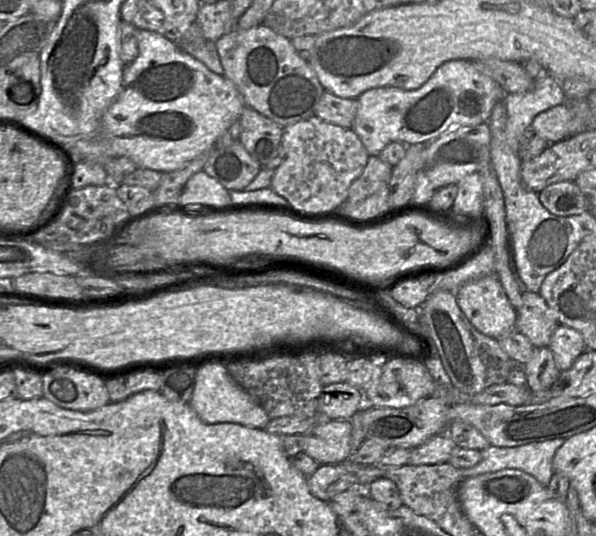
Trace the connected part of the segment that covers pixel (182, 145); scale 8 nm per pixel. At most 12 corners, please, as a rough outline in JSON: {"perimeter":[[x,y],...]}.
{"perimeter":[[137,29],[105,159],[176,171],[239,121],[232,81]]}

